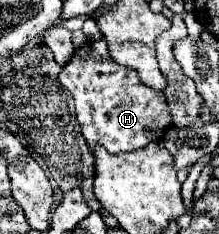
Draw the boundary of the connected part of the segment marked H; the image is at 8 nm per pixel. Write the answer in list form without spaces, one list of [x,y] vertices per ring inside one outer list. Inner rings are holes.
[[[105,39],[87,41],[79,47],[73,59],[61,69],[59,83],[75,99],[75,117],[91,151],[95,145],[105,147],[113,155],[135,151],[147,143],[161,141],[165,129],[173,125],[163,91],[143,85],[133,69],[115,63]]]

